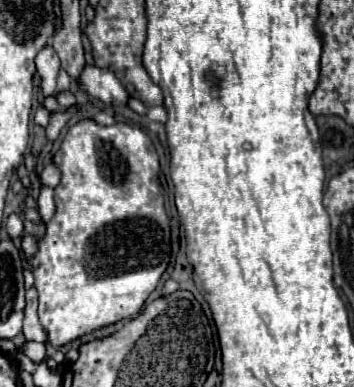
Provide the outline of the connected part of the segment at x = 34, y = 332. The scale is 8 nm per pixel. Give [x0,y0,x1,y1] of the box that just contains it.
[23,289,45,343]

